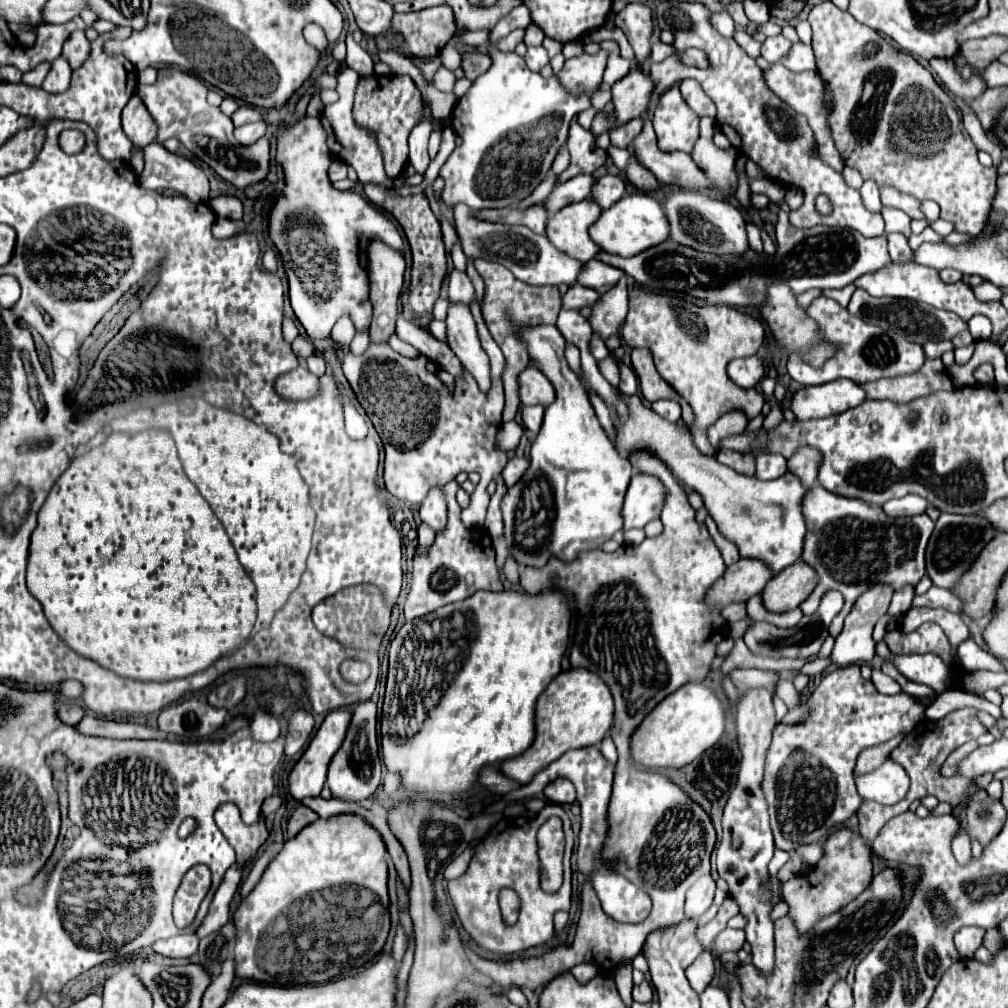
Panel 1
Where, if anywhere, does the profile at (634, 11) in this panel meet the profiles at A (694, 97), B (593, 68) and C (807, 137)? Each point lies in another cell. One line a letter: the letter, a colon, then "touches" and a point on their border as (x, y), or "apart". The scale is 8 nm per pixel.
A: apart
B: apart
C: touches (652, 15)

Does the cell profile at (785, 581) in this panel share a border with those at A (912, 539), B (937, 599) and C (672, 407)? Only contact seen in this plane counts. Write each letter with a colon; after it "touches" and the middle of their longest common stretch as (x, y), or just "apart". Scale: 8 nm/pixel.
A: touches (818, 578)
B: apart
C: apart

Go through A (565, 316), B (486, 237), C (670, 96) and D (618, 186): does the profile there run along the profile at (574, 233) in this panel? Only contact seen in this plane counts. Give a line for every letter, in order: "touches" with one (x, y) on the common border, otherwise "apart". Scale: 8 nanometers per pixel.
A: apart
B: touches (563, 251)
C: apart
D: touches (598, 202)

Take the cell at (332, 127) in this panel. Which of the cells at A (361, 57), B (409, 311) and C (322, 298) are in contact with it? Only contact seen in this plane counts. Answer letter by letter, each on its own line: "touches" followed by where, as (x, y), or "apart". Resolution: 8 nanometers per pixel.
A: touches (355, 71)
B: touches (376, 183)
C: touches (326, 137)

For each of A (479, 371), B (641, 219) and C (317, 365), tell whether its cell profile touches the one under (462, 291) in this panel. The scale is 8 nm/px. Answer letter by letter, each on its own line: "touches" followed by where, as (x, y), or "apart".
A: touches (459, 300)
B: apart
C: apart

